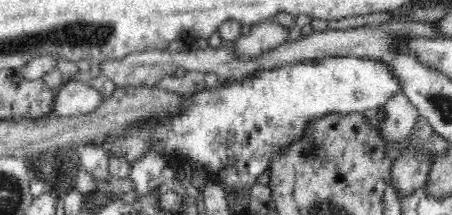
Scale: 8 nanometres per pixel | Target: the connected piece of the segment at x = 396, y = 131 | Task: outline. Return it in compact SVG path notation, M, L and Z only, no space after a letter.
M402 92L392 95L379 109L387 114L383 123L383 135L387 141L401 141L416 125L416 119L420 116L418 109Z

